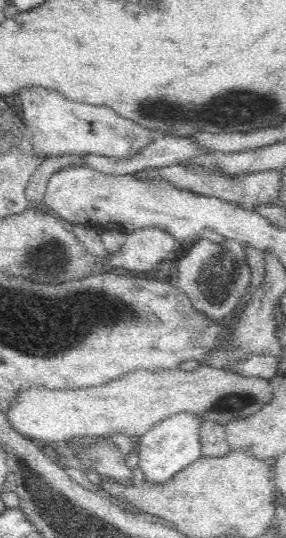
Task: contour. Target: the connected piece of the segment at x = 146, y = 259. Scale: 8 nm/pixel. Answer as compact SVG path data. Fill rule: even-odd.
M145 227L126 235L125 244L117 254L109 255L109 265L127 270L155 270L167 254L179 244L161 227Z

